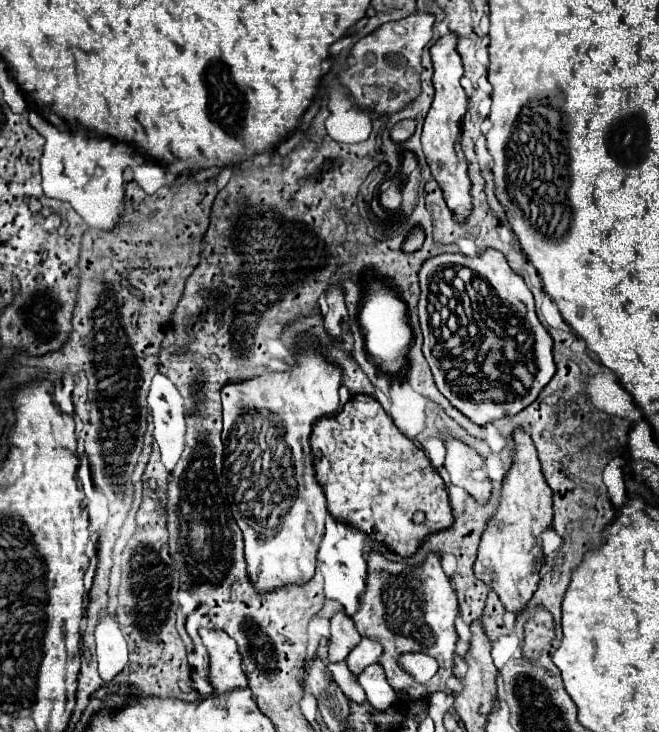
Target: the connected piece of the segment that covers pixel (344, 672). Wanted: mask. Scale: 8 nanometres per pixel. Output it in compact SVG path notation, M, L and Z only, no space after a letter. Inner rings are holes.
M344 662L329 663L326 668L331 672L334 681L340 686L345 696L357 704L366 701L366 694Z

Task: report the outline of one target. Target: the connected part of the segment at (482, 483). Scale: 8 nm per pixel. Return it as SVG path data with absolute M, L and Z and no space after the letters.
M448 438L444 444L446 470L450 474L452 484L464 488L478 504L486 504L492 494L492 484L486 474L484 460L476 454L476 450L472 450L464 442Z

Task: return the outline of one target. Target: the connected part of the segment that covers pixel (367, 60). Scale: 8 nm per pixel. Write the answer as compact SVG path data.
M412 14L408 18L402 18L398 22L386 22L376 32L362 38L350 52L350 56L356 60L354 66L348 66L340 74L340 82L352 92L356 104L364 110L372 110L376 114L394 114L402 110L406 104L410 104L420 94L420 72L422 72L422 50L432 40L432 26L434 26L434 14Z

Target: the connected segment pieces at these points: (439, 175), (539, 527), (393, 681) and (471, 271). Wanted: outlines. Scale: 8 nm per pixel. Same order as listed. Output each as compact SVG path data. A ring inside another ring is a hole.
M448 34L444 38L440 38L432 48L432 64L434 64L434 76L432 76L432 84L434 84L434 102L428 110L428 116L424 120L424 130L422 130L422 148L424 148L424 156L426 162L430 166L432 178L438 182L444 200L450 208L450 212L458 218L458 220L466 220L466 216L472 210L472 200L470 200L470 180L468 180L468 164L464 158L464 152L460 150L458 142L460 142L460 130L462 130L462 118L466 114L466 104L468 104L468 96L464 92L464 88L460 86L460 78L464 74L462 70L462 60L456 52L456 36Z
M516 430L514 442L518 456L514 456L512 468L504 478L498 512L490 520L486 532L482 534L474 574L500 596L508 612L518 616L530 602L540 582L538 574L538 566L542 560L540 536L552 524L552 492L542 476L540 460L532 438L524 430Z
M372 554L370 562L368 562L368 580L366 580L366 592L360 600L360 610L356 612L354 626L358 630L360 636L364 638L372 638L378 640L384 646L384 654L378 660L378 664L384 668L384 674L388 678L388 684L396 690L396 700L394 700L394 708L402 714L408 712L408 706L416 700L428 700L428 696L432 692L446 692L446 694L454 694L452 690L448 690L446 680L454 674L454 656L456 656L456 630L454 630L454 620L458 616L458 600L456 594L450 586L450 578L444 574L442 566L440 566L440 558L438 556L428 556L426 564L420 568L410 568L402 562L390 562L380 554ZM406 652L424 652L432 658L438 660L440 664L440 672L428 680L426 684L418 684L400 664L398 658Z
M486 250L478 258L468 258L464 254L440 254L436 258L426 260L426 264L422 264L422 270L420 270L420 288L422 288L422 294L420 294L420 302L418 302L418 314L420 314L422 336L424 336L422 350L424 350L424 358L428 360L430 368L432 368L434 382L436 382L438 390L442 392L442 396L446 396L450 400L450 404L454 408L458 408L464 416L468 416L476 426L486 426L486 424L490 424L490 422L494 422L498 418L514 416L520 410L524 410L526 406L530 406L538 398L540 390L550 382L550 378L556 372L556 366L554 366L554 360L552 360L552 338L546 332L546 328L540 324L540 320L536 318L532 292L524 284L522 276L518 276L518 274L514 274L510 270L506 258L500 252L496 252L496 250Z

